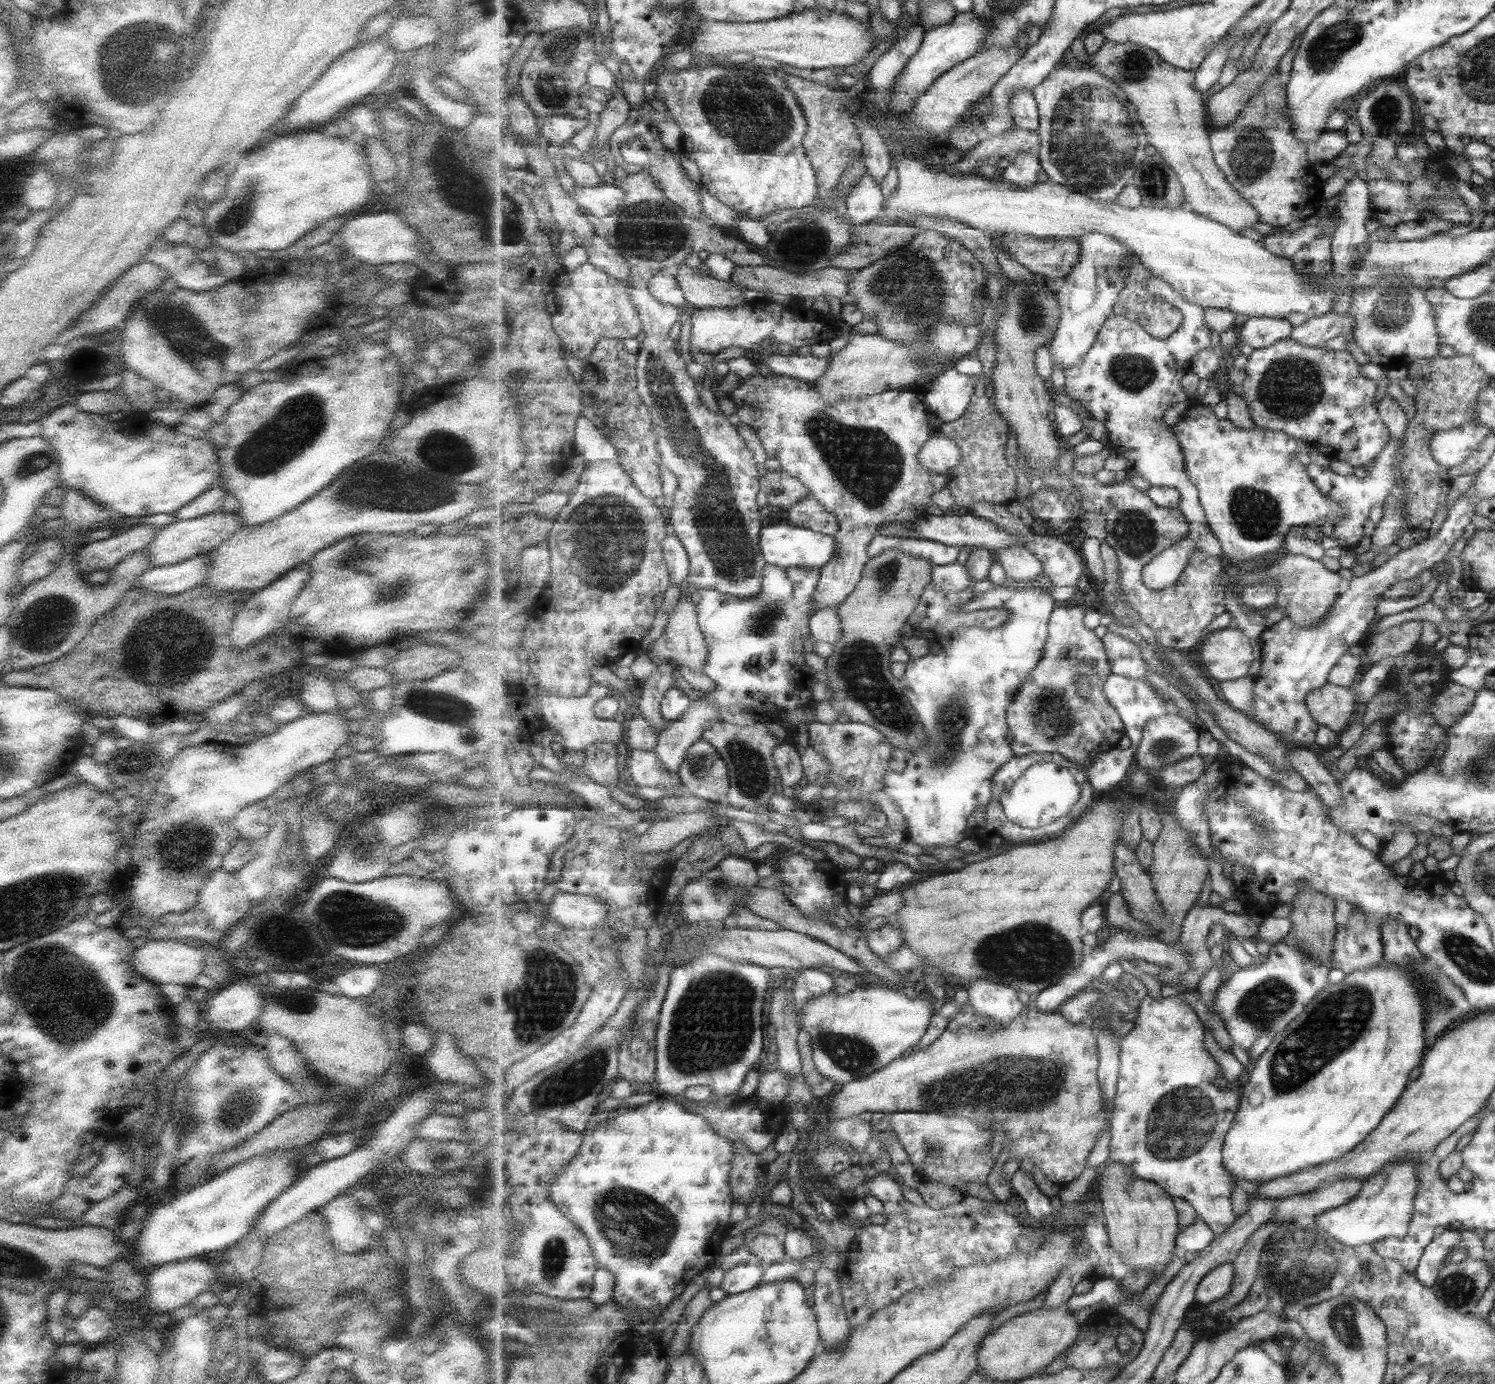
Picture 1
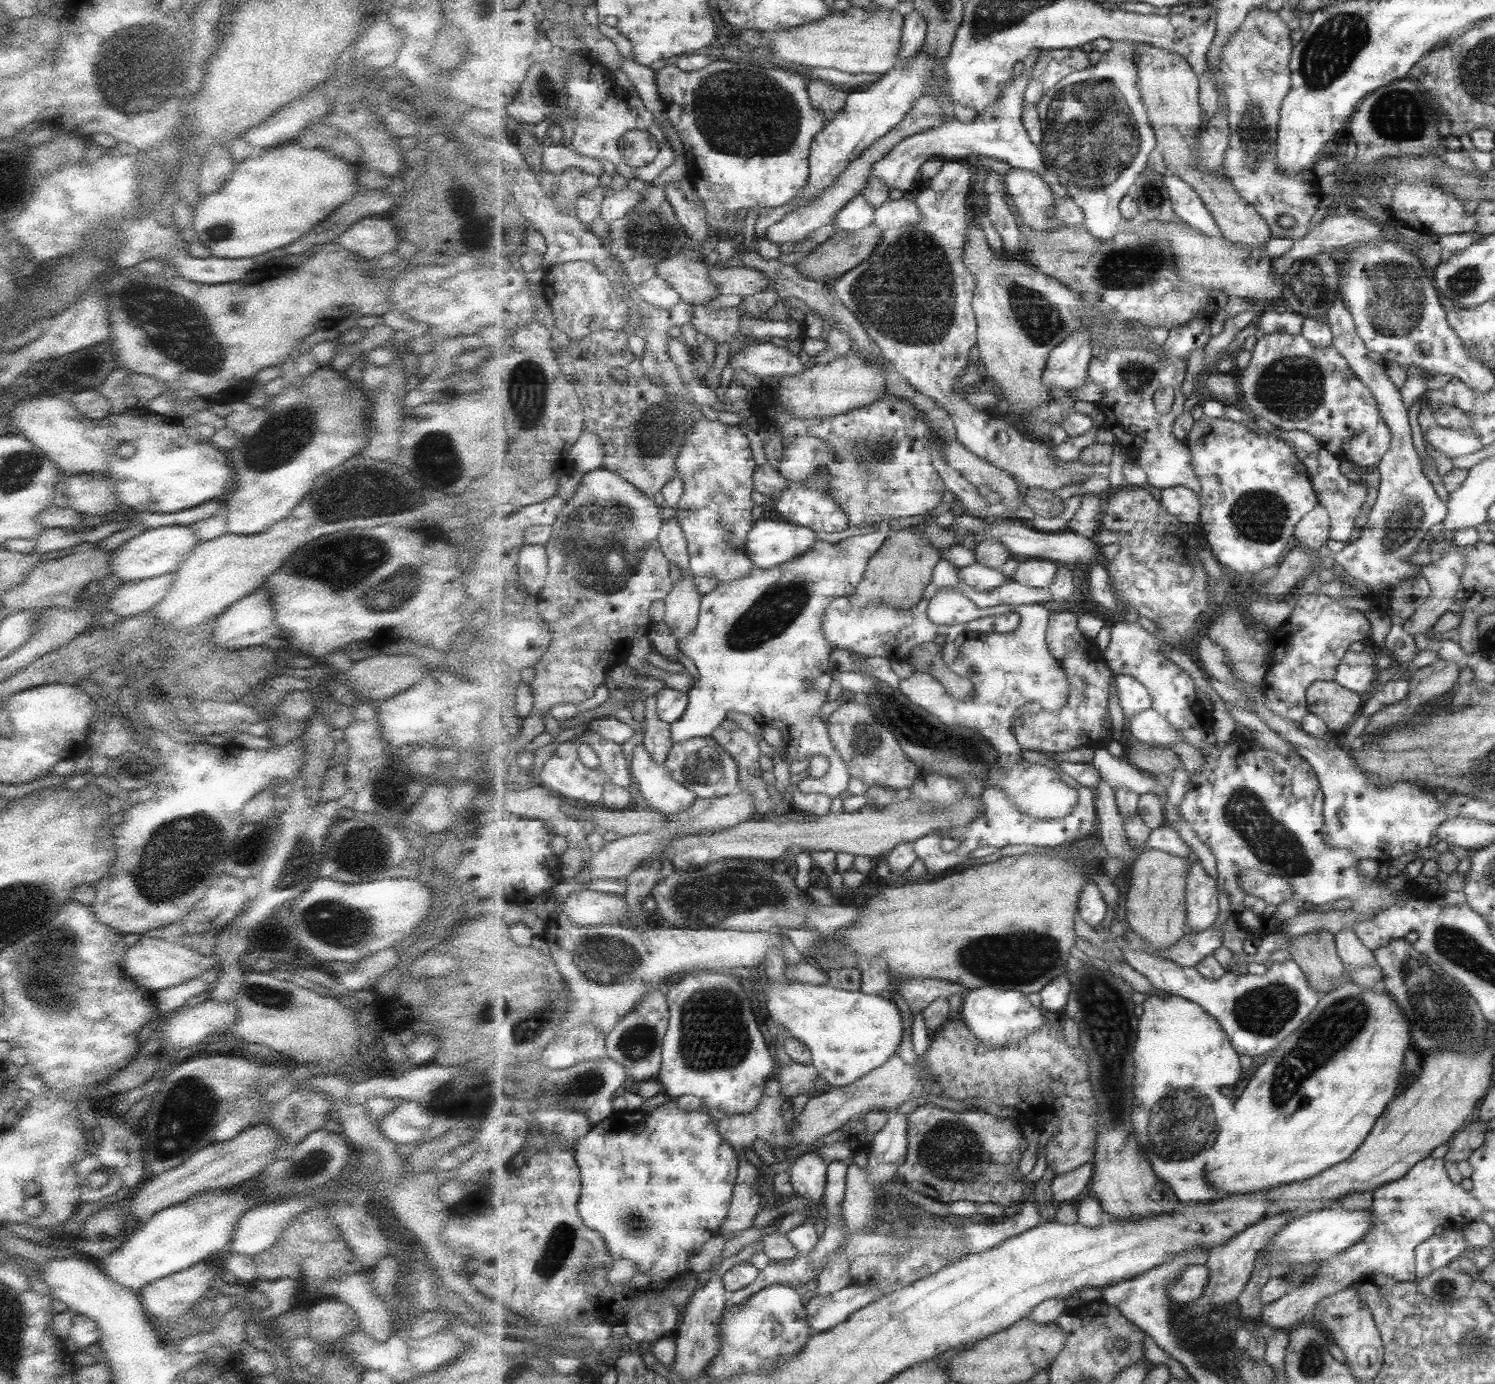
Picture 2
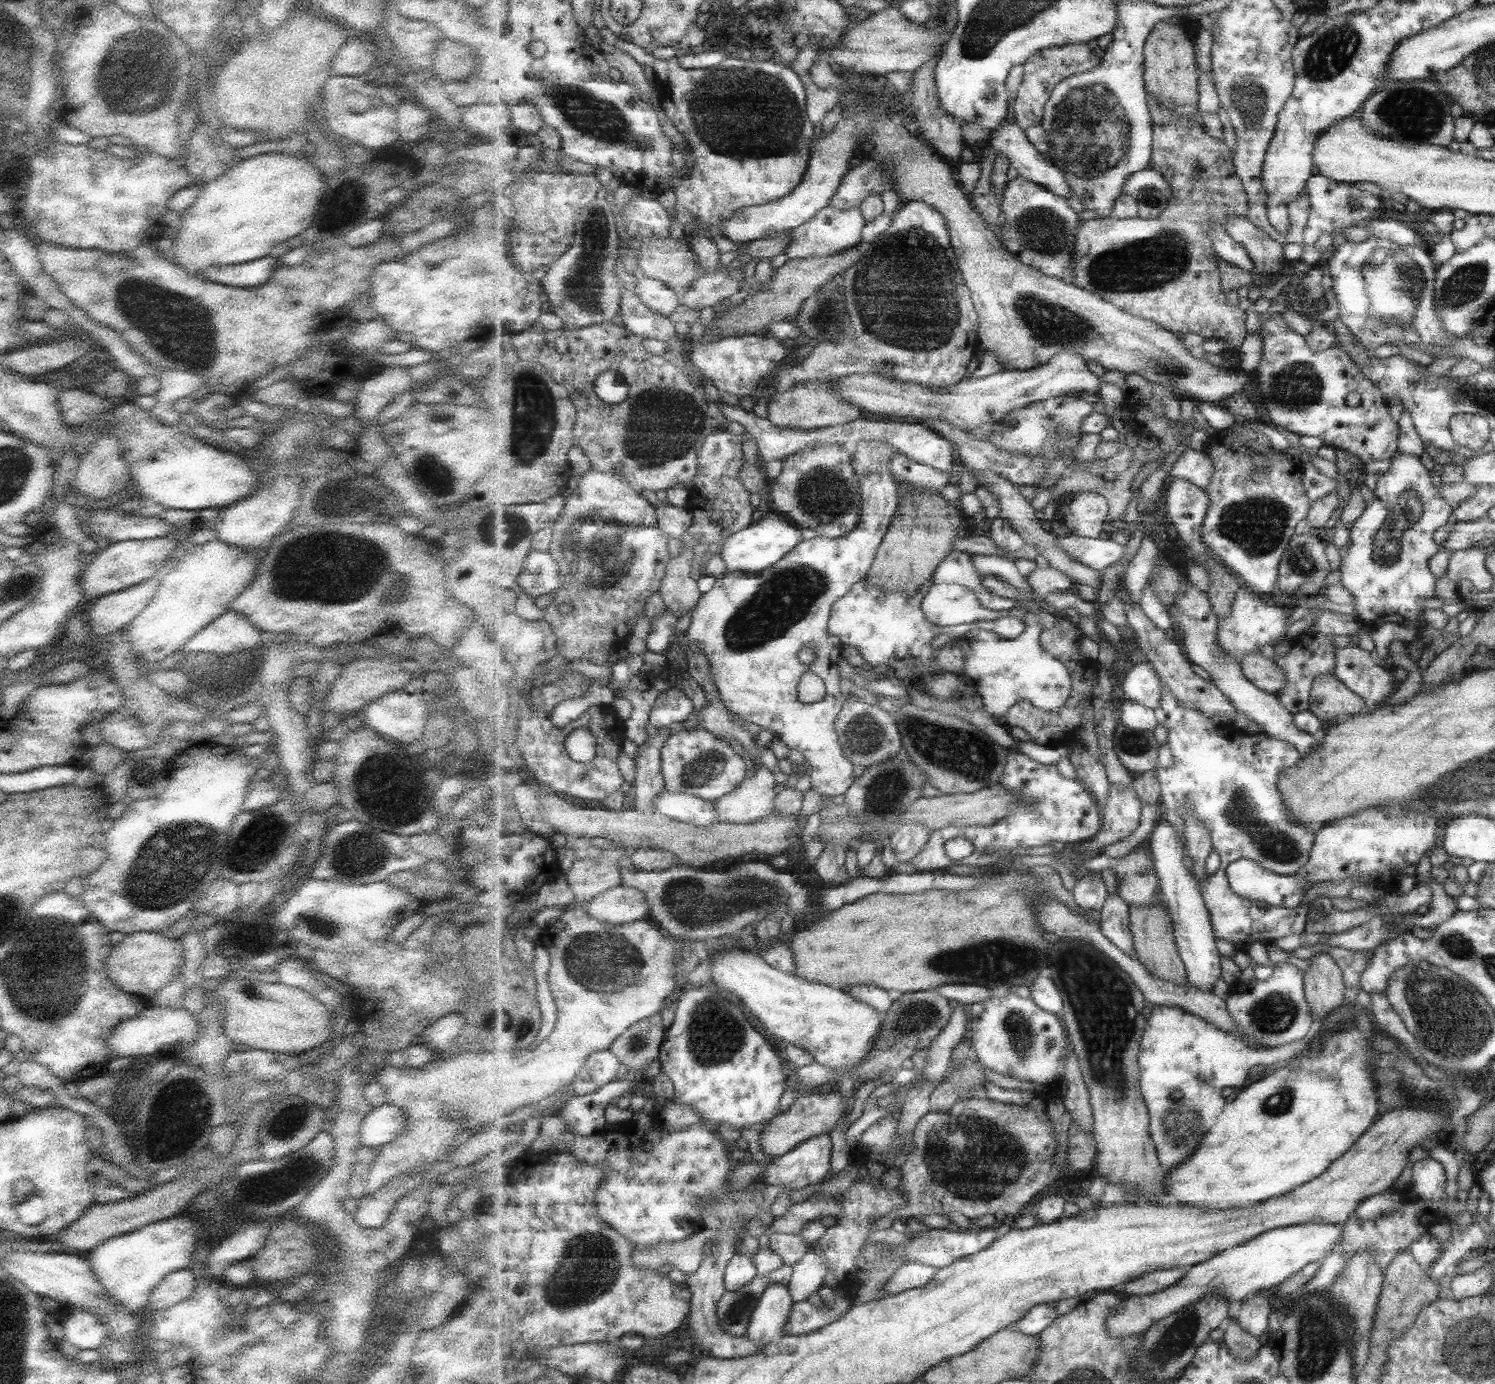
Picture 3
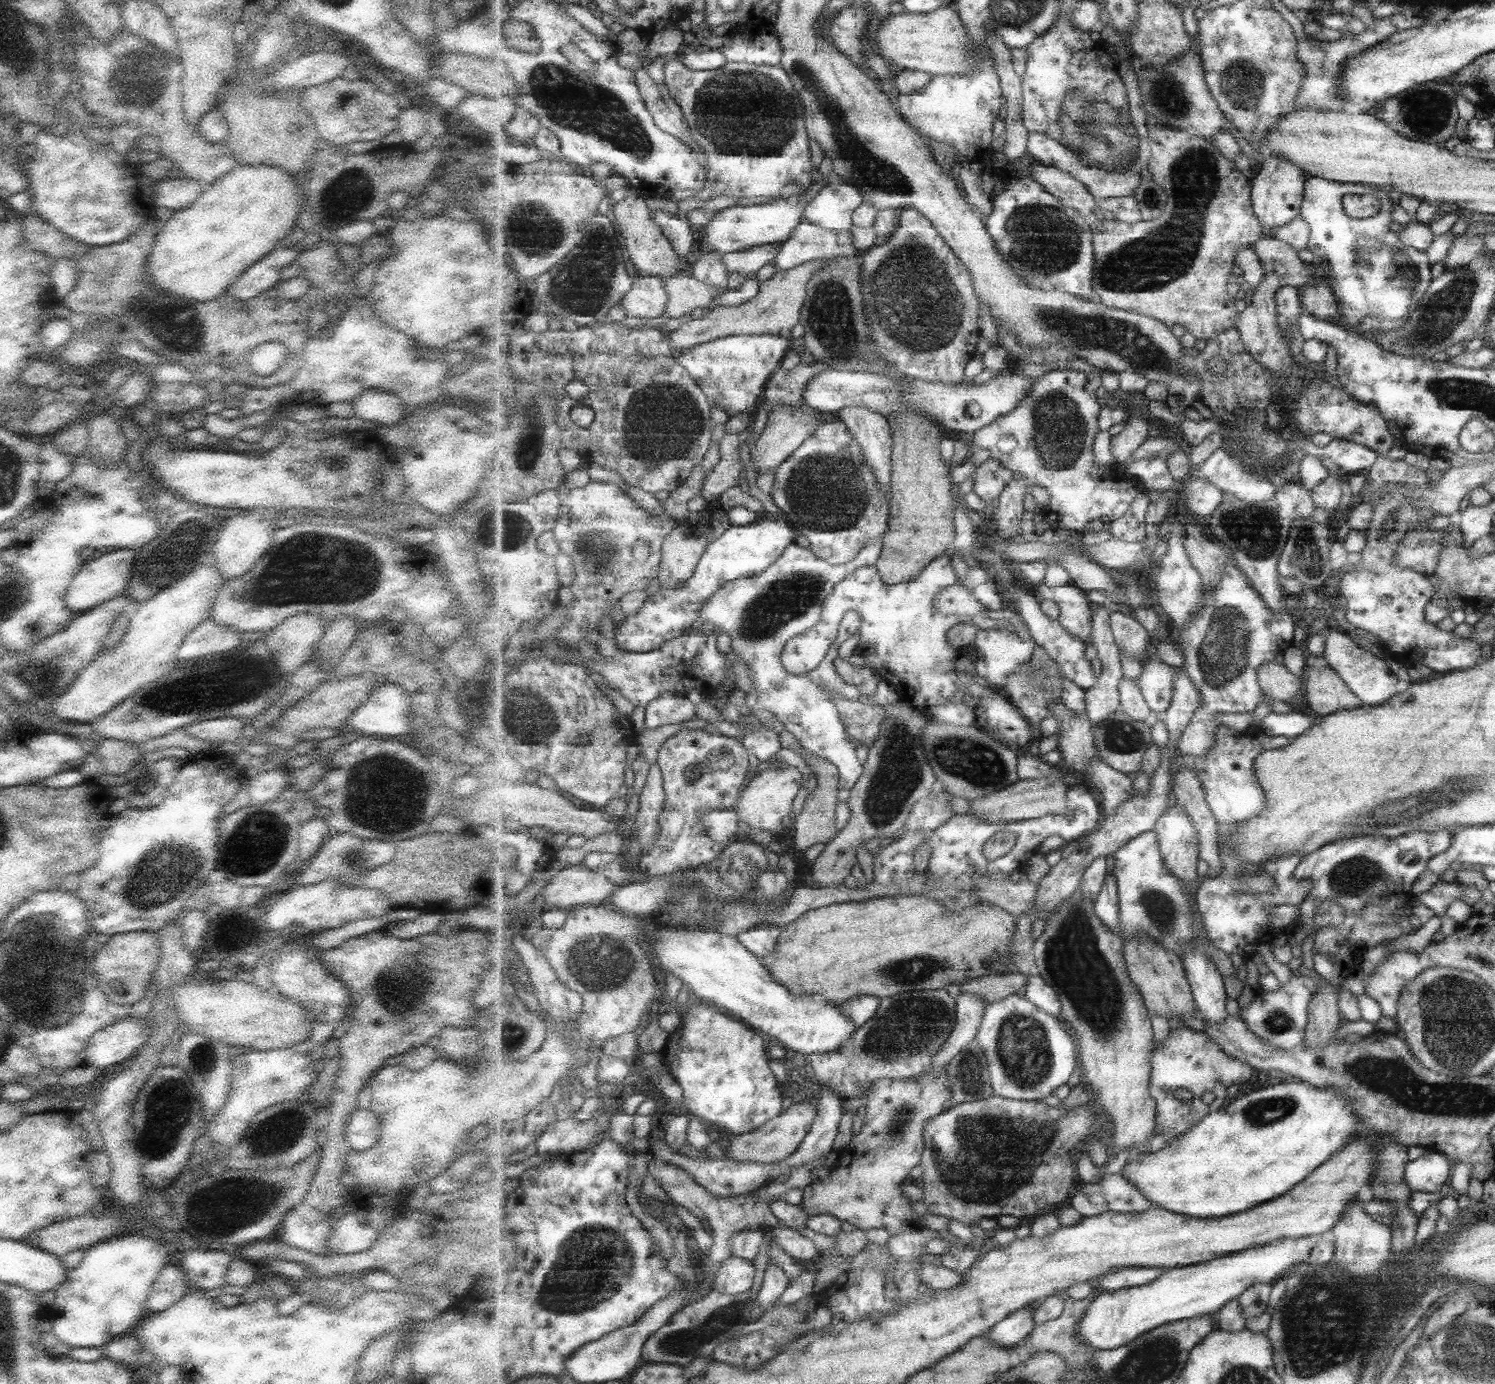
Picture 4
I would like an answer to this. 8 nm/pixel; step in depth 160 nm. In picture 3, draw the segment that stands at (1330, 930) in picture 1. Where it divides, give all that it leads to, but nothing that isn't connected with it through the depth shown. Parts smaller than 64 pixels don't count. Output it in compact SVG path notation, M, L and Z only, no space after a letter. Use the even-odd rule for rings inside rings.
M1333 952L1315 953L1308 959L1310 965L1304 971L1306 1000L1310 1003L1316 1025L1339 1008L1348 996L1342 968L1332 955Z

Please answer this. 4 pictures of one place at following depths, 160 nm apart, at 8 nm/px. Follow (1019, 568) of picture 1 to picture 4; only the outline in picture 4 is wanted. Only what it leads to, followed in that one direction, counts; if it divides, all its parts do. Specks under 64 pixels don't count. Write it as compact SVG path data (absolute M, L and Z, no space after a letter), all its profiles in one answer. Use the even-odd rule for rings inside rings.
M1041 583L1037 592L1043 600L1055 601L1060 606L1057 618L1063 628L1084 640L1088 645L1092 639L1093 610L1087 592L1071 583L1062 586L1046 586Z

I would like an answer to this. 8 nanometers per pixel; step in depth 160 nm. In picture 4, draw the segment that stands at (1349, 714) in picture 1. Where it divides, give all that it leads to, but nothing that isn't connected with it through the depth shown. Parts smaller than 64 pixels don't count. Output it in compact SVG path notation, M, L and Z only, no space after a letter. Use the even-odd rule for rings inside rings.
M1306 656L1308 672L1305 676L1304 698L1311 710L1323 717L1342 710L1365 706L1347 686L1338 671L1323 656Z

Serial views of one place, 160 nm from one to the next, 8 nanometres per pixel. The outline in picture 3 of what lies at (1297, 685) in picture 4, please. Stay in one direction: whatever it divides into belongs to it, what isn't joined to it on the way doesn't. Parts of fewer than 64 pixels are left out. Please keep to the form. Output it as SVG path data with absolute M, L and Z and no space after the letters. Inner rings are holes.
M1258 652L1245 656L1242 669L1250 682L1268 693L1279 695L1285 686L1283 667L1275 664L1275 660L1263 658Z

